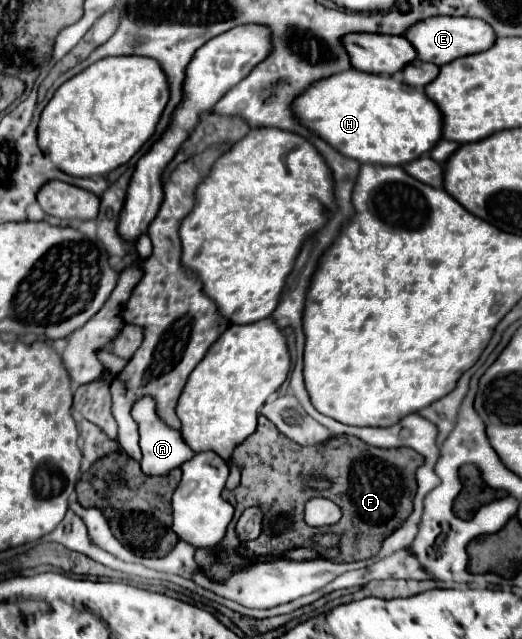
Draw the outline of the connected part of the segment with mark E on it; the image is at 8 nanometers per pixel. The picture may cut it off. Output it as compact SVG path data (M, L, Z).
M436 16L436 18L428 18L424 22L418 22L416 26L412 26L406 32L406 38L414 44L418 58L424 62L432 62L436 66L444 66L456 58L462 56L470 56L470 54L478 54L488 50L494 42L496 42L496 34L492 30L490 24L486 24L484 20L478 18L466 18L466 16Z

